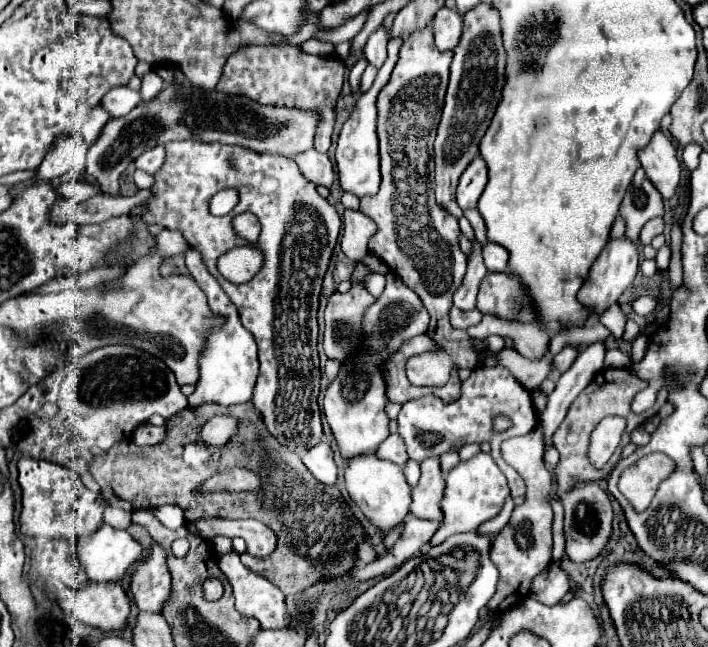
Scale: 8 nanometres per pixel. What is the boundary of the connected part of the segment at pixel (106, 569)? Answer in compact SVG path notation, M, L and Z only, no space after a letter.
M103 523L101 529L93 533L87 541L77 543L77 557L91 581L109 583L109 581L121 581L125 575L131 575L133 567L143 559L143 547L127 531L121 531Z

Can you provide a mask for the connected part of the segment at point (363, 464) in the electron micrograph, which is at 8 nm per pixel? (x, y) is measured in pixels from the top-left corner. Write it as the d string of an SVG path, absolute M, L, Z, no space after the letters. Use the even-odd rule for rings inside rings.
M375 453L357 455L345 461L345 485L353 501L361 507L361 511L371 519L375 527L385 533L395 525L403 523L403 519L409 515L411 487L407 485L401 467L387 459L379 459Z

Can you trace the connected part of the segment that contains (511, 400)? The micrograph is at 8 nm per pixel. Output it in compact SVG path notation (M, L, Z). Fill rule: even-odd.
M475 367L469 375L469 379L463 381L463 395L459 397L459 401L453 403L443 403L439 397L421 397L421 399L413 399L403 403L401 413L399 413L399 435L403 437L405 445L407 445L407 455L415 461L423 461L427 457L439 457L443 453L449 451L459 451L463 445L469 443L483 443L489 441L491 443L491 457L495 459L495 463L499 465L499 469L505 473L505 477L509 479L511 485L511 497L521 501L523 493L525 493L525 483L523 477L509 467L503 459L501 459L501 443L509 437L515 435L527 435L529 431L533 431L539 425L539 415L535 411L533 399L531 399L531 391L527 391L515 377L513 373L503 367ZM495 415L507 415L513 421L513 427L507 433L495 435L491 431L491 419Z

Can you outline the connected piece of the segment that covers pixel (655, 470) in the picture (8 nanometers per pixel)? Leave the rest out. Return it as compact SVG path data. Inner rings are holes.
M653 453L633 467L625 469L621 475L621 493L627 497L627 501L633 505L637 513L645 511L651 503L651 499L657 493L657 487L661 481L665 481L675 471L675 461L671 461L667 455Z

